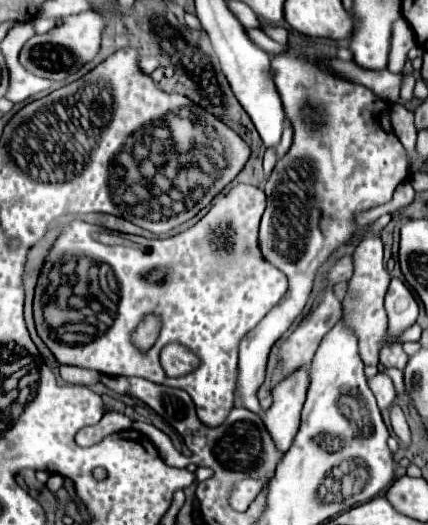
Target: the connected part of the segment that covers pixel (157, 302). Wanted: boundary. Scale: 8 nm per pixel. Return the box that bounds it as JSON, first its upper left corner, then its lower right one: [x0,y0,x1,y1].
[34,185,288,427]

